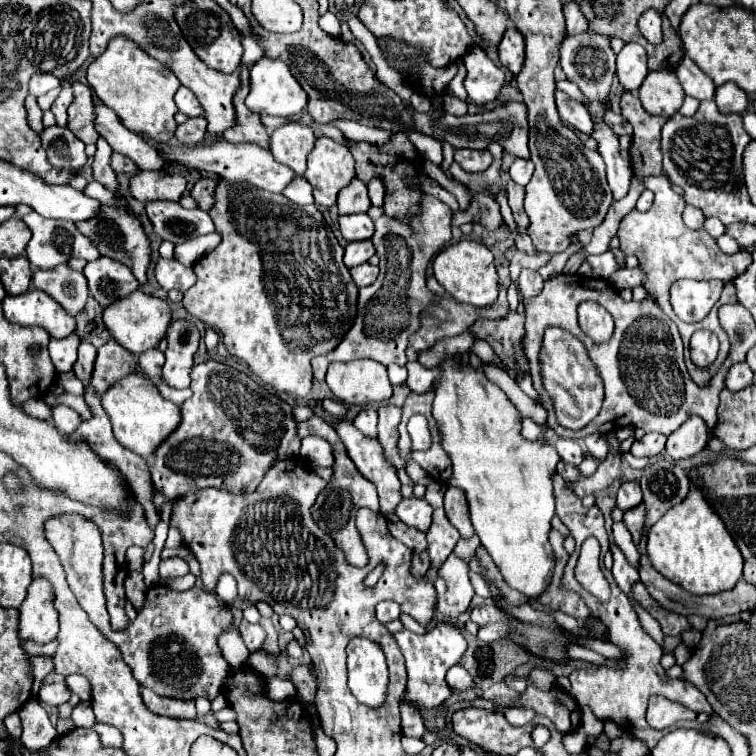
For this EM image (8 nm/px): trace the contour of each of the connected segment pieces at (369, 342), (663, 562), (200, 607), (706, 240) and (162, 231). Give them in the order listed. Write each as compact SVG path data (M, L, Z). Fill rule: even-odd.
M423 194L419 214L413 216L409 224L401 224L391 216L381 216L375 220L375 234L371 242L377 248L377 256L381 258L379 278L371 286L359 290L359 312L341 344L333 352L315 356L311 360L315 380L325 378L327 366L333 360L347 362L357 358L373 358L383 366L393 362L401 366L407 364L407 336L419 326L423 308L433 300L433 292L425 288L425 270L437 250L441 250L451 240L451 216L453 212L445 202L431 194Z
M691 482L687 498L673 506L649 530L647 552L653 568L673 584L679 584L691 594L719 594L733 590L743 576L743 556L727 532L723 520L713 512L707 494Z
M155 584L147 590L137 618L119 632L117 646L143 688L167 698L215 700L223 692L231 670L219 648L219 636L229 632L231 624L229 608L221 606L215 594L197 586L177 592Z
M647 176L643 178L643 186L647 190L653 190L655 194L655 202L653 206L647 210L647 212L639 212L639 210L633 210L629 212L621 224L619 224L619 240L621 240L621 250L629 256L629 254L635 254L639 258L639 264L641 268L645 270L647 278L645 278L645 288L655 296L655 302L659 304L659 308L679 326L679 332L681 332L681 338L684 345L684 360L689 370L689 374L693 376L693 380L697 384L707 384L709 382L709 376L721 366L721 362L725 360L725 356L729 354L729 340L727 340L727 334L723 332L723 328L719 326L719 320L717 320L717 310L719 306L723 304L733 304L737 302L737 296L735 296L735 288L729 284L733 280L733 276L739 276L747 266L749 266L749 260L751 260L751 254L747 250L739 250L735 254L723 254L717 244L715 244L715 238L711 238L703 228L699 230L689 230L685 228L683 220L681 220L681 212L683 212L683 198L671 188L671 182L665 178L665 176ZM681 278L693 278L693 280L725 280L727 286L723 288L721 292L721 298L717 300L717 304L711 308L711 312L701 320L701 322L695 322L695 324L687 324L683 320L677 318L677 314L673 312L673 306L671 306L671 286L673 282L681 280ZM695 330L711 330L717 334L719 342L721 342L721 348L719 348L719 356L713 364L709 364L707 368L699 368L697 364L693 364L691 360L691 354L689 354L689 338Z
M153 200L145 204L145 210L155 234L173 244L187 242L213 230L213 220L205 210L187 210L179 202Z

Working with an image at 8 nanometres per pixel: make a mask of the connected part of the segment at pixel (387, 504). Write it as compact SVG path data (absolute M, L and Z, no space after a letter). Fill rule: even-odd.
M341 418L335 426L341 442L345 444L347 448L347 456L353 460L355 468L361 472L361 476L365 480L369 480L371 484L375 484L377 492L379 492L379 502L381 502L381 508L385 508L385 512L393 512L393 508L403 500L401 496L401 480L397 476L397 468L393 466L393 462L387 458L381 442L377 438L369 438L369 436L363 436L357 426L353 424L353 420L349 418Z

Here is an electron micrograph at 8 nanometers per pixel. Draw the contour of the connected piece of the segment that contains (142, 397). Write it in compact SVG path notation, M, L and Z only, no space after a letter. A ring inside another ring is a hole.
M125 376L117 384L113 384L103 394L103 410L109 414L113 422L113 434L121 446L149 460L157 452L157 448L177 430L181 424L181 410L173 402L165 400L159 390L145 380L137 380L137 376Z

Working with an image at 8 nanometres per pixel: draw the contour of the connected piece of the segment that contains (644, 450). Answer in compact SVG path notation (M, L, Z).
M655 432L653 434L645 434L643 438L635 440L635 444L631 448L631 454L637 456L637 458L655 456L665 448L665 442L667 442L667 436L663 436L663 434L655 434Z

